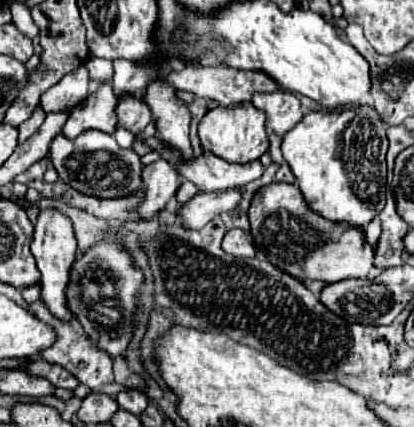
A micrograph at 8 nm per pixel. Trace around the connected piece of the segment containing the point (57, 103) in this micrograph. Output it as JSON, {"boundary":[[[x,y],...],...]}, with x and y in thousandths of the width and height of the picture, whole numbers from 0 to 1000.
{"boundary":[[[188,155],[174,173],[159,173],[135,201],[116,206],[97,239],[106,262],[150,262],[198,239],[217,215],[217,183],[208,155]]]}

